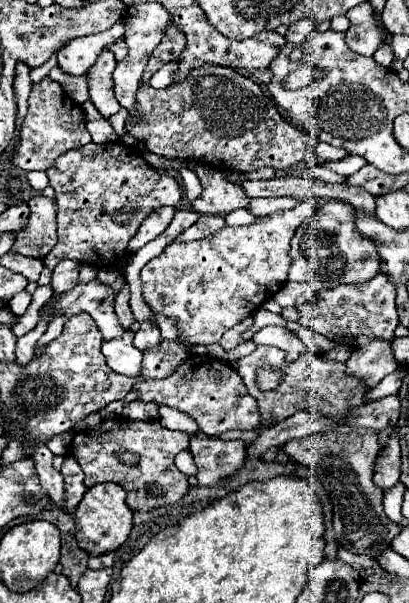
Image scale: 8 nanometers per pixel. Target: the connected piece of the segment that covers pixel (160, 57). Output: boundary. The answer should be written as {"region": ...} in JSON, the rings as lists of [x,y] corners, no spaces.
{"region":[[[170,22],[170,24],[168,24],[168,30],[164,32],[162,42],[154,48],[154,52],[152,52],[150,60],[148,60],[148,66],[146,66],[146,70],[144,70],[142,82],[148,84],[150,78],[152,78],[152,74],[154,74],[156,70],[160,70],[166,62],[176,60],[176,58],[182,54],[184,46],[186,46],[184,34],[180,32],[180,28],[178,28],[174,22]]]}

